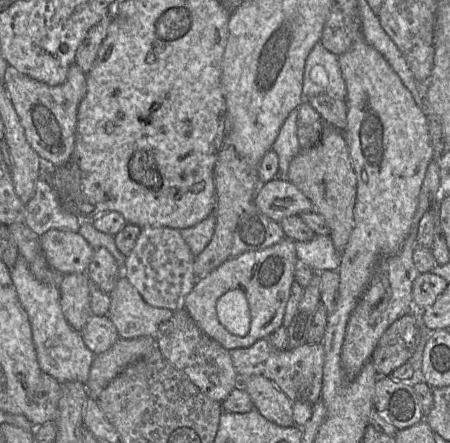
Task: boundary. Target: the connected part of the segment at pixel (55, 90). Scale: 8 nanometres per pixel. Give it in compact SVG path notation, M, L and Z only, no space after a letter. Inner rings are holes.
M73 63L68 70L66 80L60 85L50 86L8 65L4 86L30 146L45 164L55 166L65 164L74 150L78 106L87 92L86 74Z

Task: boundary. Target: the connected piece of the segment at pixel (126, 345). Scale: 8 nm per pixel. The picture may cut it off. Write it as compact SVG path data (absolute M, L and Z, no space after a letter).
M153 337L119 338L108 350L95 355L86 383L89 396L97 398L110 381L128 365L154 349L156 339Z

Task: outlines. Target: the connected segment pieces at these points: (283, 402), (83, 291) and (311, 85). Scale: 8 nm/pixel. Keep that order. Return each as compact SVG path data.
M250 376L240 379L240 386L250 396L253 407L265 419L281 426L294 426L292 401L269 379Z
M86 273L66 274L59 285L60 304L69 325L81 332L91 316L90 280Z
M318 41L306 59L302 96L308 100L320 94L334 99L346 99L346 85L339 67L339 56L328 51Z

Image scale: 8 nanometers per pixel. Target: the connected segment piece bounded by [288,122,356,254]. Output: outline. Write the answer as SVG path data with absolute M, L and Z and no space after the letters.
M324 122L319 142L310 149L301 149L288 167L288 181L312 203L313 212L322 216L329 229L335 250L342 254L353 229L356 202L356 177L352 168L344 132Z

